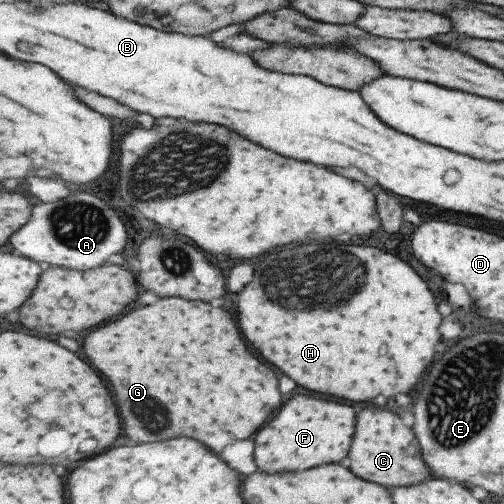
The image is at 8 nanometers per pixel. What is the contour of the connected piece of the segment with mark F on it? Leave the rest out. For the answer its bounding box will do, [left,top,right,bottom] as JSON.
[255,394,355,470]

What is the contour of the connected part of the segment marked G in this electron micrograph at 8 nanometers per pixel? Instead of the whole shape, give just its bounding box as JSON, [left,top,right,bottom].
[83,298,283,452]

